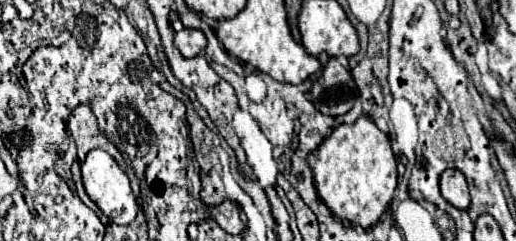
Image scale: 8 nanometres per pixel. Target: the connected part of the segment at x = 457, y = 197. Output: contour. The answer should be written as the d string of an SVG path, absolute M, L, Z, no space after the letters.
M446 169L440 179L440 189L442 197L452 203L458 209L468 209L470 207L470 193L468 193L468 183L466 177L456 171L456 169Z

